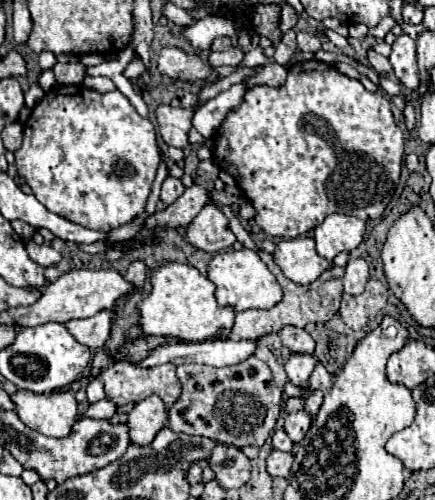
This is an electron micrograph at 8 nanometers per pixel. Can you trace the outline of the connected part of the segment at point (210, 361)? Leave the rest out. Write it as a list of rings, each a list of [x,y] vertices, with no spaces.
[[[202,341],[202,343],[170,343],[156,347],[140,367],[156,367],[162,363],[204,363],[212,367],[238,365],[256,351],[256,341]]]

